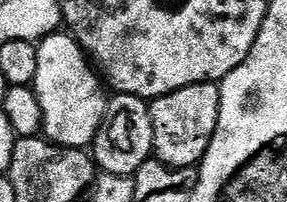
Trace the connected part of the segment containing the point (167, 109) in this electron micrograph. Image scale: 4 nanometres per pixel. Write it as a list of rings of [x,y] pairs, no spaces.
[[[211,82],[184,86],[172,94],[157,96],[150,104],[154,139],[153,159],[167,164],[169,168],[197,169],[212,142],[212,134],[220,118],[221,93],[221,87]]]

